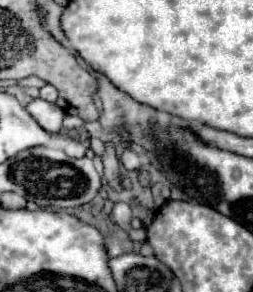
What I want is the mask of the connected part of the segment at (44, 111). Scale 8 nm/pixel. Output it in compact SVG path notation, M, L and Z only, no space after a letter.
M33 99L27 105L27 111L31 113L31 117L47 131L55 133L61 129L61 121L65 117L65 111L61 107L57 107L55 103L43 101L43 99Z

